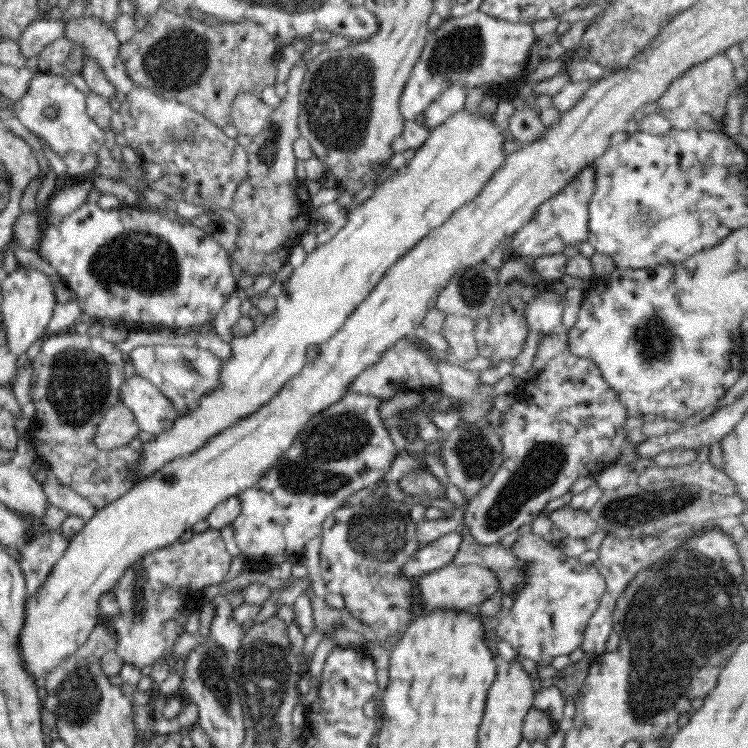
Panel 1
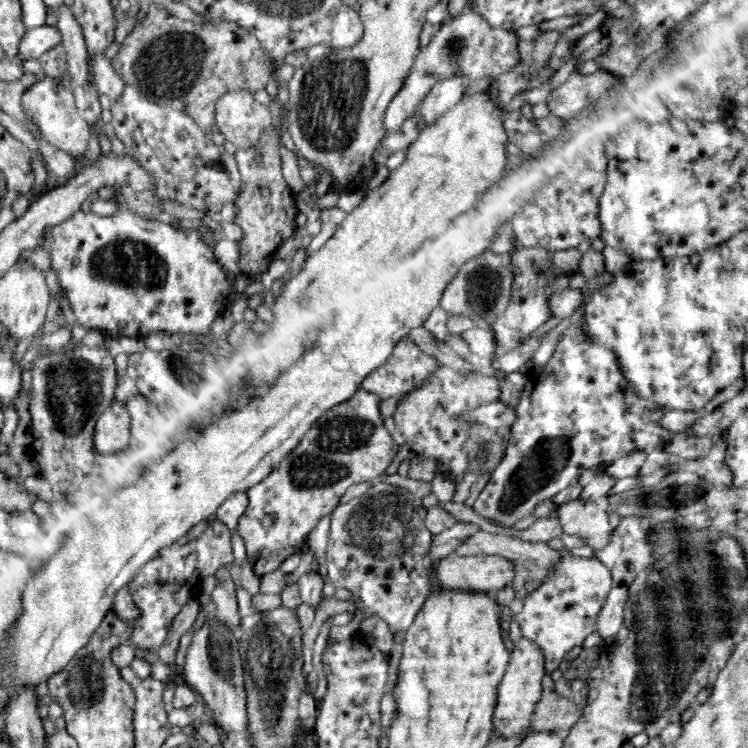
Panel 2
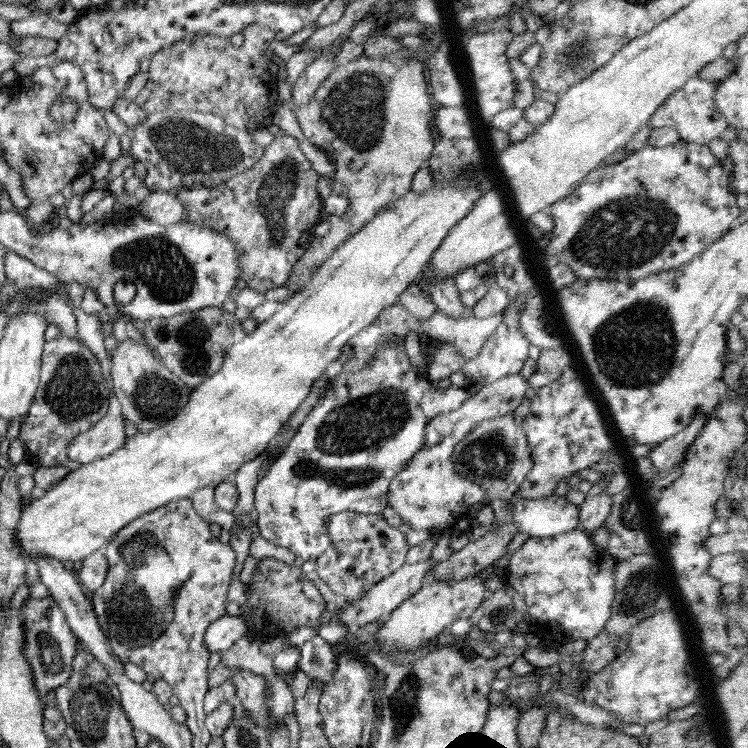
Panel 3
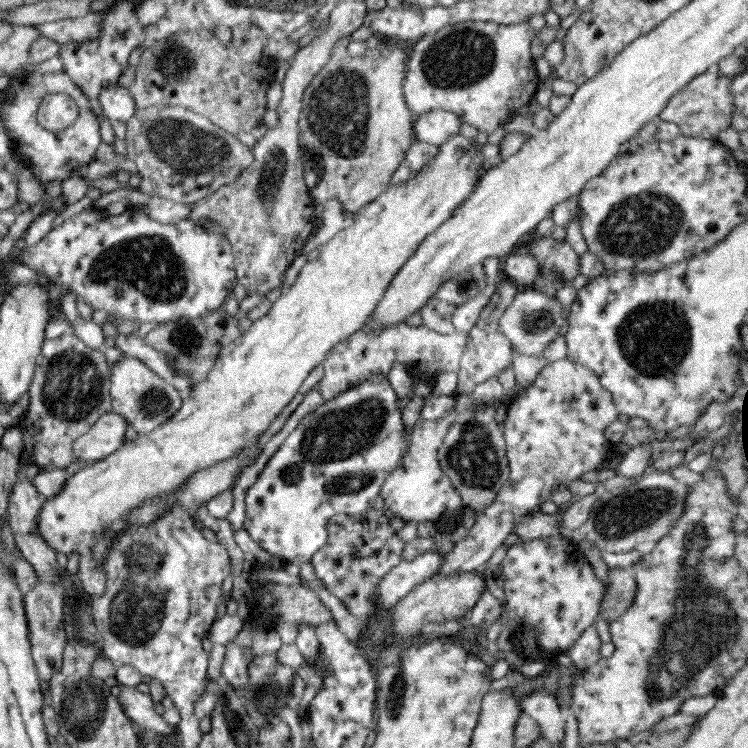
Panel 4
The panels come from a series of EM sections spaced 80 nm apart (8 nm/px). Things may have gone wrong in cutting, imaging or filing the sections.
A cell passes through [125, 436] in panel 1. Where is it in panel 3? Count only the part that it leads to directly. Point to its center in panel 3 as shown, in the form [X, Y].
[109, 435]

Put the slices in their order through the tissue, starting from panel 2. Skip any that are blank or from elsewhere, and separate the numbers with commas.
2, 1, 4, 3

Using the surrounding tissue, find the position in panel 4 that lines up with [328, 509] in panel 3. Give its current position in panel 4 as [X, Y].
[317, 513]

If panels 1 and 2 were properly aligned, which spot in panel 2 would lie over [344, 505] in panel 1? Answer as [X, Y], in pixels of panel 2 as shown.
[352, 499]

